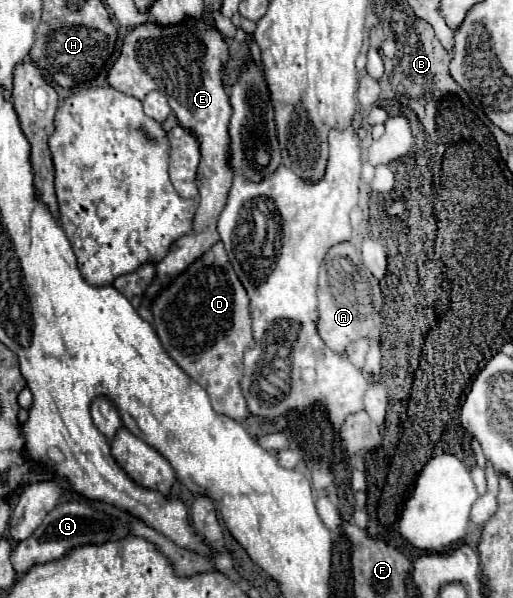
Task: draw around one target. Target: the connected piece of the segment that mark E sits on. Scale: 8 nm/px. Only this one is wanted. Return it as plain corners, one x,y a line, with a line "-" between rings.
187,19
181,25
173,27
157,27
153,23
135,27
131,33
125,35
121,43
121,53
111,65
107,73
107,83
135,99
143,99
149,91
161,91
179,119
183,129
191,129
195,137
199,137
201,161
197,169
197,189
199,189
199,207
193,217
193,231
177,241
171,243
169,253
165,259
155,263
155,279
147,287
145,297
149,301
155,299
155,293
169,285
187,265
195,263
211,245
219,241
217,233
217,219
225,207
227,193
231,189
233,171
227,165
227,149
229,149
229,135
227,123
231,117
229,97
221,83
221,69
227,61
227,43
223,35
211,27
207,29
205,21

